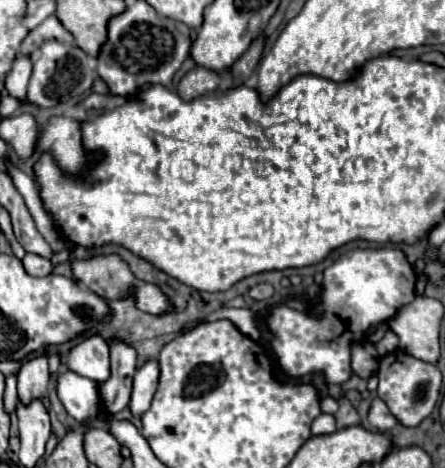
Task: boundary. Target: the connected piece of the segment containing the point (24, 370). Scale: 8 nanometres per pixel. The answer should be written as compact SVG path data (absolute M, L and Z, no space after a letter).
M39 355L35 359L29 359L23 363L19 371L19 399L23 403L29 403L33 397L43 397L47 383L49 383L49 355Z

